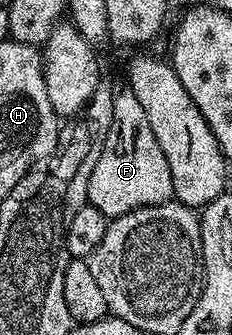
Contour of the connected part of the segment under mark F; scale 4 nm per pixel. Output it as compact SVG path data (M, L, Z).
M143 114L136 119L112 119L102 157L98 157L94 173L90 173L88 203L114 220L134 209L167 203L172 198L170 165L166 165L166 153L162 153L162 145L158 145L158 137L150 129L150 120Z

